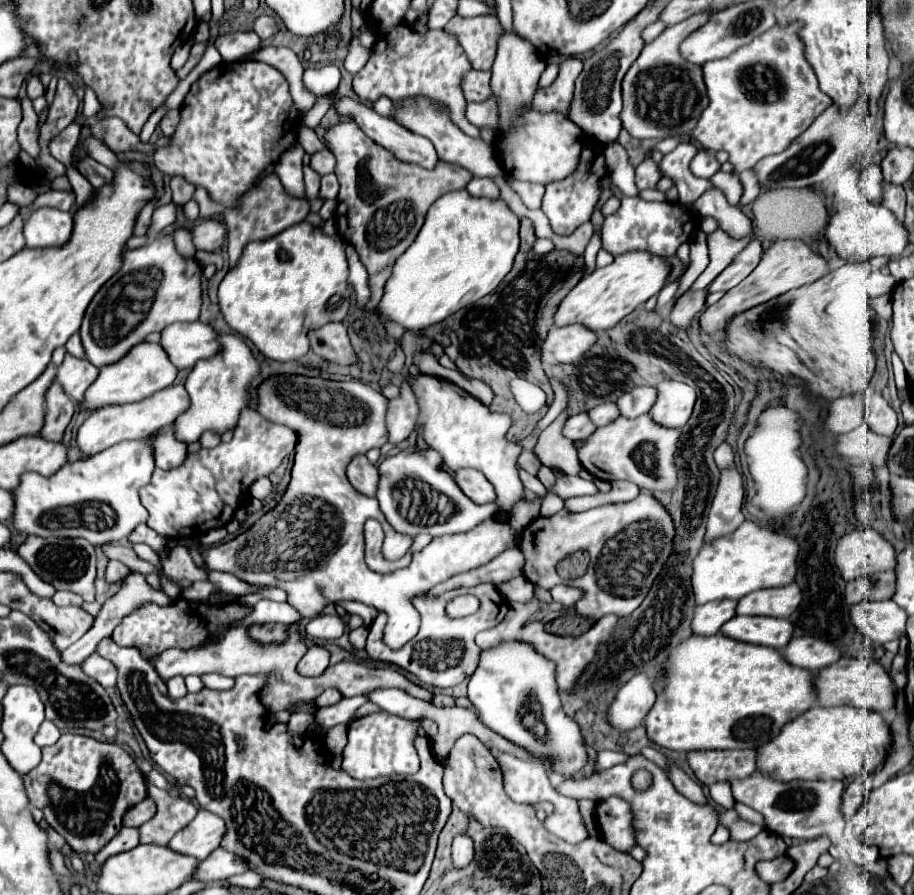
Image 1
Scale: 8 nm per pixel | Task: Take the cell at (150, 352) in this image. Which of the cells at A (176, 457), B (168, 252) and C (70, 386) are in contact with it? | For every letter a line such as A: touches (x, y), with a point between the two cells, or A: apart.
A: apart
B: touches (125, 355)
C: touches (89, 387)

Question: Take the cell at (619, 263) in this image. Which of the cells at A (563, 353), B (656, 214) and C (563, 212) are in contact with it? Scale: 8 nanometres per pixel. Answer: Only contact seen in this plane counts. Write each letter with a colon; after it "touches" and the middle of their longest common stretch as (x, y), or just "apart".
A: touches (578, 322)
B: touches (640, 249)
C: apart

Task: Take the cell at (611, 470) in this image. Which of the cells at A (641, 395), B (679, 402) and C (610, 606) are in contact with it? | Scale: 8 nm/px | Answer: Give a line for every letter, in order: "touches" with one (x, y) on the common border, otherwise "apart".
A: touches (634, 417)
B: touches (662, 425)
C: touches (647, 491)

